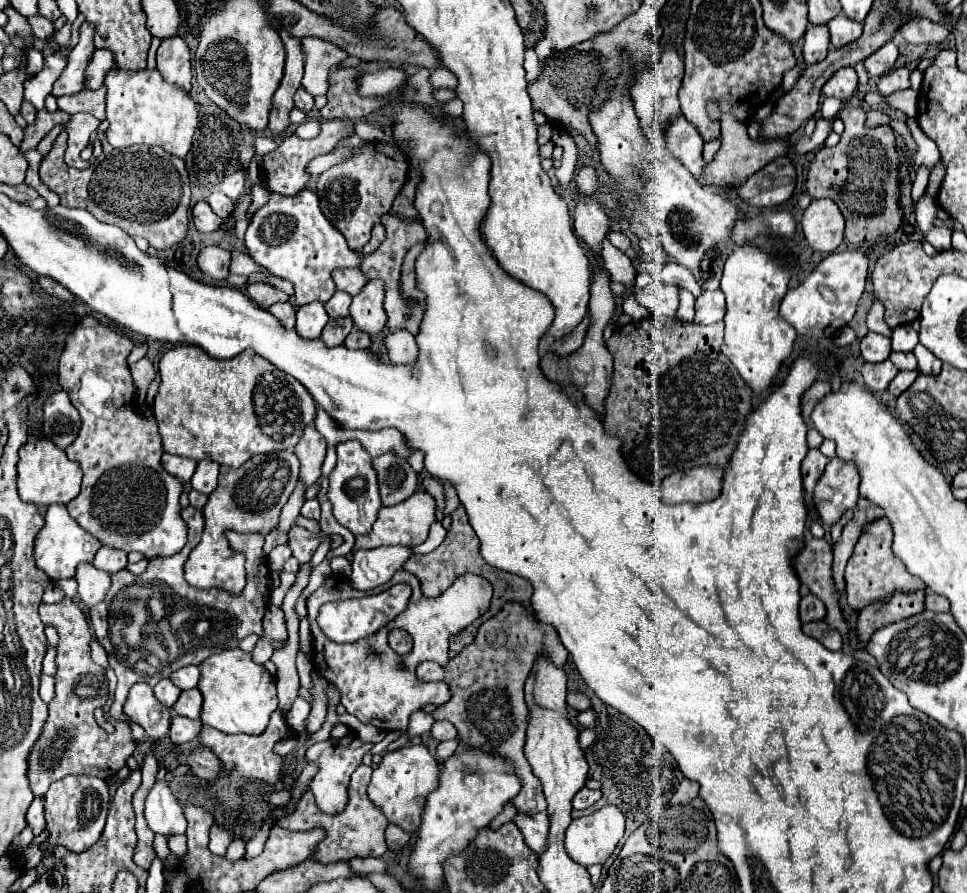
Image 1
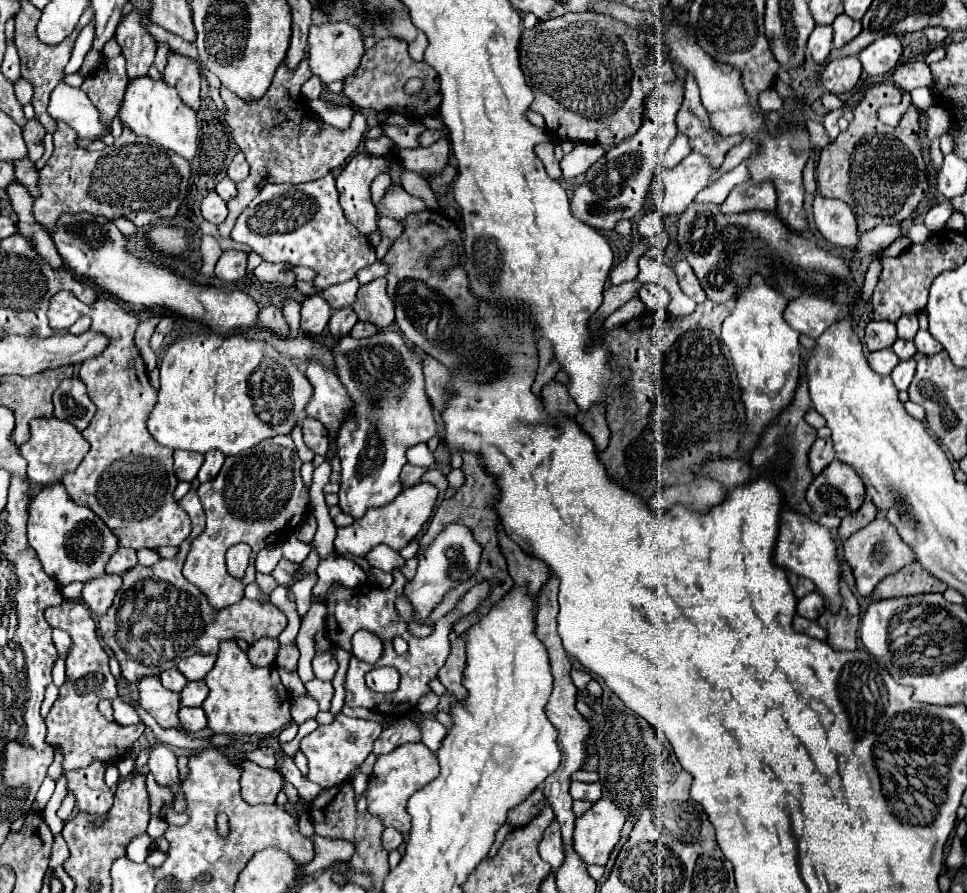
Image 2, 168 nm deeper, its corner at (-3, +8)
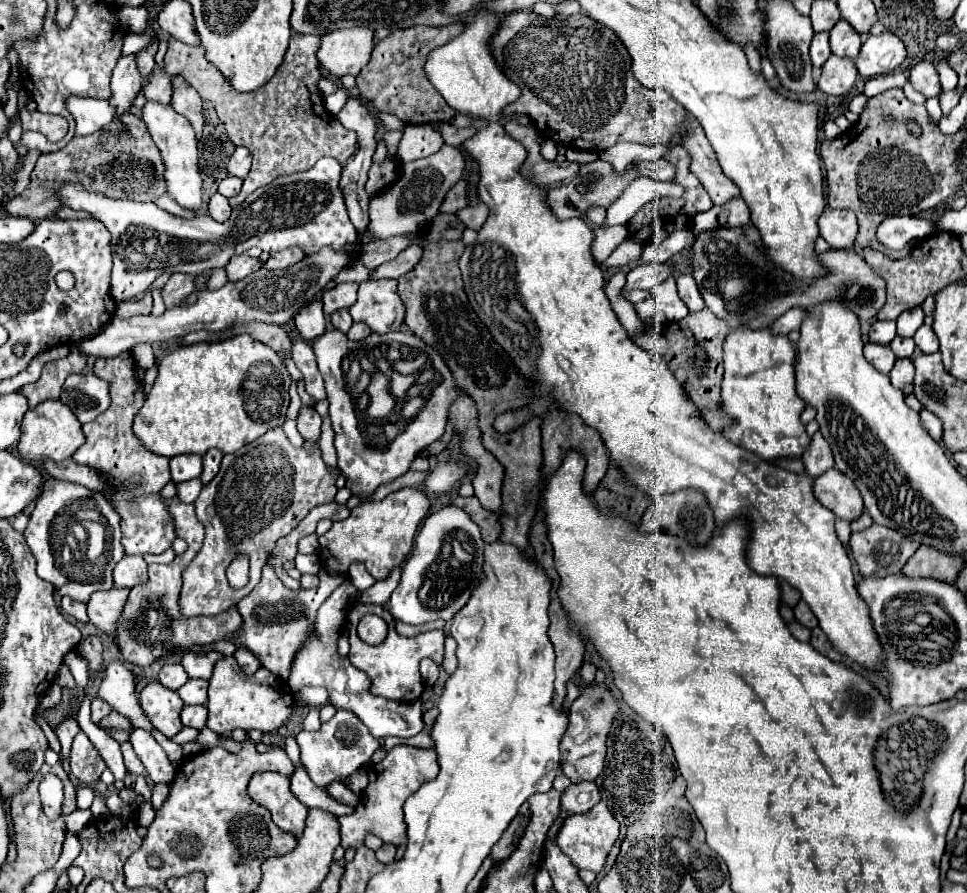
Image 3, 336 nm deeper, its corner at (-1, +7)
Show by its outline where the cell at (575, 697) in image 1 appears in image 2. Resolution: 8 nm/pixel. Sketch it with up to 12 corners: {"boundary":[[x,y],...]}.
{"boundary":[[572,670],[572,682],[578,692],[586,692],[592,676],[584,670]]}

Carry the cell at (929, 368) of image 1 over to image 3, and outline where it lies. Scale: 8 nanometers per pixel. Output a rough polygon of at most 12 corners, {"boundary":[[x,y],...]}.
{"boundary":[[928,325],[916,331],[914,341],[922,353],[938,351],[938,337]]}

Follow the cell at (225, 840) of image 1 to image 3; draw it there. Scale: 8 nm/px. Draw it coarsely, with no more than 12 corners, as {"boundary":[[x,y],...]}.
{"boundary":[[278,773],[254,775],[250,797],[270,809],[274,823],[296,839],[308,807]]}

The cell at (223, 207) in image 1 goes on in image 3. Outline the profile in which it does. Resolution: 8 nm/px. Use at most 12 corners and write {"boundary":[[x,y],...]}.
{"boundary":[[226,177],[218,185],[224,197],[238,195],[242,179]]}

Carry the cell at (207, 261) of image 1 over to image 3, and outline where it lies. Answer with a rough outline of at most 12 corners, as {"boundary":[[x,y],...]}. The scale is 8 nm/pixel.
{"boundary":[[234,255],[226,265],[230,281],[240,281],[264,265],[250,255]]}

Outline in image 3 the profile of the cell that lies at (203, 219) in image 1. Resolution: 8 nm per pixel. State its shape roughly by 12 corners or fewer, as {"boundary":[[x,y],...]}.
{"boundary":[[214,193],[208,213],[218,221],[230,217],[230,203],[224,195]]}

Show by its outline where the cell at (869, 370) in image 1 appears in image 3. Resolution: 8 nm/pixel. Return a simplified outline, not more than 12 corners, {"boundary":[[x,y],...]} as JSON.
{"boundary":[[864,345],[864,357],[880,373],[890,373],[896,355],[888,345]]}

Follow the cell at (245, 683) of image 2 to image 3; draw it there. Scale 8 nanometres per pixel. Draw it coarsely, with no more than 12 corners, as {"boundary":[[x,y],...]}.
{"boundary":[[232,657],[216,663],[208,727],[280,729],[294,707],[290,687]]}

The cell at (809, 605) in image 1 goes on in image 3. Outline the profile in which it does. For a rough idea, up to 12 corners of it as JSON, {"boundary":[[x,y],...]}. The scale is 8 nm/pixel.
{"boundary":[[802,601],[794,607],[798,623],[818,627],[818,619]]}

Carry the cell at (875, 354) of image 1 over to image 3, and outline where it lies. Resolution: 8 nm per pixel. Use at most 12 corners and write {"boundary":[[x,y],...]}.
{"boundary":[[874,321],[870,343],[888,345],[896,337],[894,321]]}

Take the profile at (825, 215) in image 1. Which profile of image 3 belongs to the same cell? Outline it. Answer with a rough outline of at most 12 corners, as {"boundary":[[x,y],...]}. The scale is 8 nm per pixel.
{"boundary":[[826,209],[820,235],[834,249],[850,249],[858,223],[854,211]]}

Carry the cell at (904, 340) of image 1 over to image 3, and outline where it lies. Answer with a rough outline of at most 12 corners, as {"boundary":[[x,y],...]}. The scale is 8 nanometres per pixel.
{"boundary":[[922,307],[898,317],[898,335],[912,337],[924,323]]}

